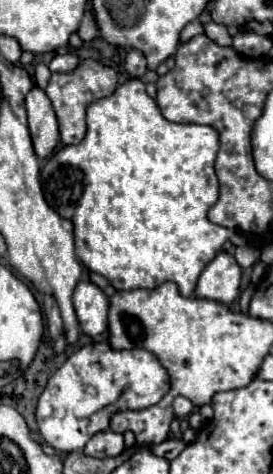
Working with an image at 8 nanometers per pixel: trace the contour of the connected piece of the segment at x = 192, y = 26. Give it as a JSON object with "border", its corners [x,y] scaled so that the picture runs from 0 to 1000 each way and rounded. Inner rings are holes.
{"border":[[[707,44],[692,49],[667,63],[659,72],[663,93],[681,91],[692,82],[707,80],[714,74],[744,70],[744,53],[729,44]]]}

